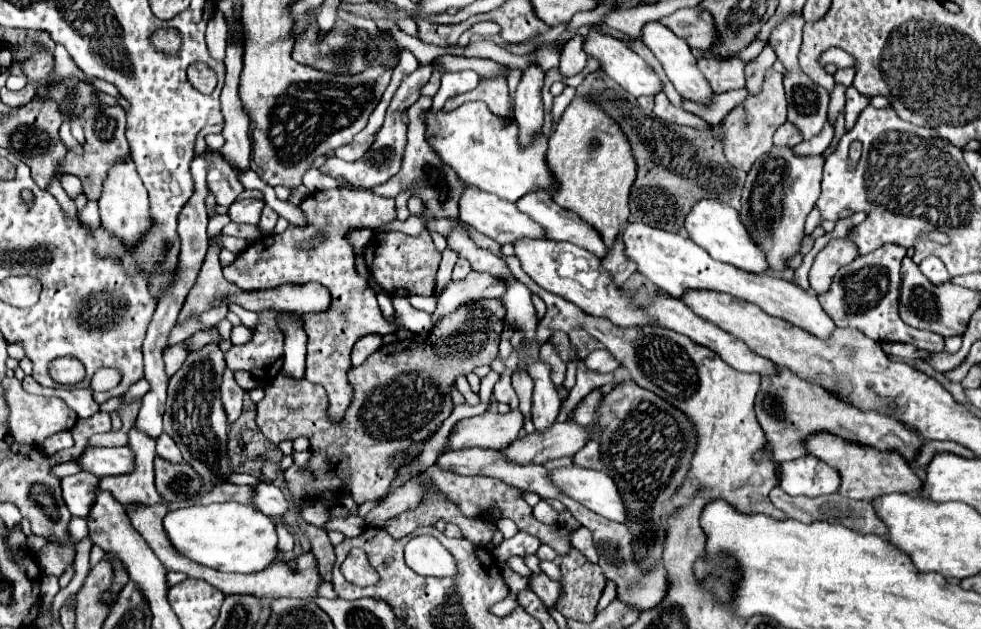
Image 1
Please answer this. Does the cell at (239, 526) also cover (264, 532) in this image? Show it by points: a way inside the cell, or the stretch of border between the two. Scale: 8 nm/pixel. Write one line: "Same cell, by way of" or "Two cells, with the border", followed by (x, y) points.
Same cell, by way of (264, 535)

